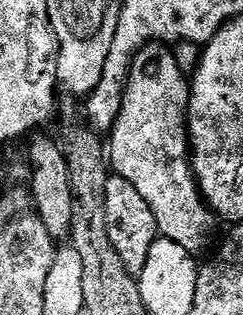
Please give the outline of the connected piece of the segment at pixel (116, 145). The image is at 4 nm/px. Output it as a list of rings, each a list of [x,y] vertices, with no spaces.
[[[149,41],[139,48],[139,54],[131,58],[131,69],[127,73],[127,86],[123,92],[121,111],[115,126],[109,131],[109,161],[114,172],[129,179],[141,199],[149,203],[153,219],[157,219],[159,237],[164,241],[177,243],[193,255],[200,255],[211,245],[215,237],[217,218],[211,206],[203,199],[195,167],[191,160],[191,139],[187,136],[187,112],[191,102],[189,77],[177,67],[175,50],[170,44]]]

